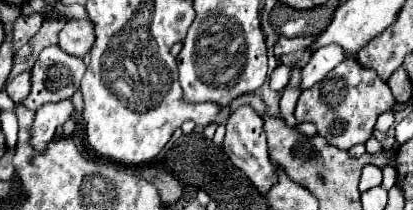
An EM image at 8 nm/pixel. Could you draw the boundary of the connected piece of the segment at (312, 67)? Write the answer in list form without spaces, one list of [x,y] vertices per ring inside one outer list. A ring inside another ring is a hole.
[[[329,44],[329,46],[319,48],[311,56],[311,60],[307,62],[307,66],[303,68],[301,90],[305,90],[307,86],[313,86],[321,78],[325,78],[327,72],[331,72],[339,62],[343,62],[343,58],[347,58],[347,54],[343,54],[343,48],[337,46],[337,44]]]

